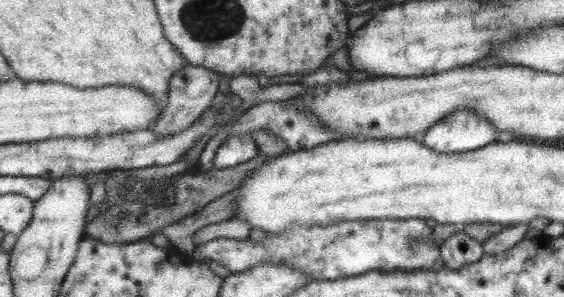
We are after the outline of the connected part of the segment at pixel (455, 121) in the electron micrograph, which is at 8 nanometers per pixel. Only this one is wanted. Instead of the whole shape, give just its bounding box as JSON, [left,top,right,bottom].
[420,110,496,153]

